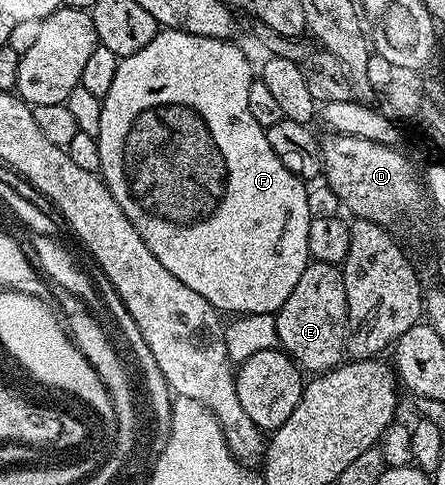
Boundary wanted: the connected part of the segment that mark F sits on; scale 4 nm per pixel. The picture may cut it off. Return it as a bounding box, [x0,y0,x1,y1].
[97,30,313,315]

